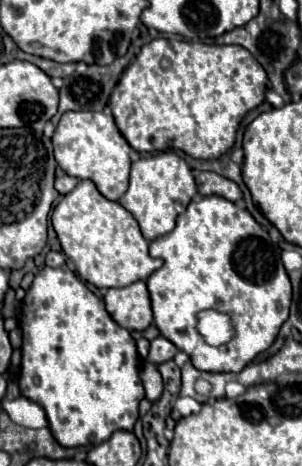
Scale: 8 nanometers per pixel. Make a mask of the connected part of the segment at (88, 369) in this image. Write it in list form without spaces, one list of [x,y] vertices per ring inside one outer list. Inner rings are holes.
[[[66,265],[38,271],[22,299],[18,323],[22,329],[20,393],[46,411],[48,427],[50,431],[54,427],[54,439],[62,447],[100,445],[108,441],[114,431],[132,431],[138,421],[138,403],[144,399],[136,341],[130,331],[110,319],[102,299],[96,297],[74,271]]]

